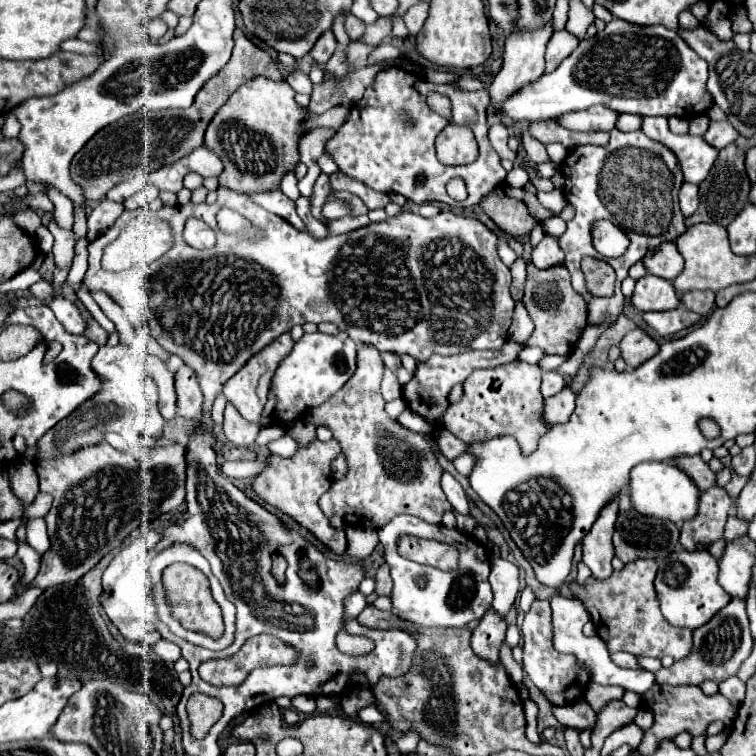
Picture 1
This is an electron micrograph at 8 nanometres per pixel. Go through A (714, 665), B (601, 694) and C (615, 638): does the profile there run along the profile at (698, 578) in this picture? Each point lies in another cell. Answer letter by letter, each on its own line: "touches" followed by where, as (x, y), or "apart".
A: touches (713, 616)
B: apart
C: touches (660, 607)

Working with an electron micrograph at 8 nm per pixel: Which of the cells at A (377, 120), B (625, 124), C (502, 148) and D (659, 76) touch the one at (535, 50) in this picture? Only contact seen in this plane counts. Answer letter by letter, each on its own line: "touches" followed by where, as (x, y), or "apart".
A: touches (489, 101)
B: apart
C: touches (500, 123)
D: touches (516, 93)

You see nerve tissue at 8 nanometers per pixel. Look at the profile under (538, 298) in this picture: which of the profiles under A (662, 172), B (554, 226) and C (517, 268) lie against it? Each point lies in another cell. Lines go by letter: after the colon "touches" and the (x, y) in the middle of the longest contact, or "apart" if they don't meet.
A: touches (577, 291)
B: apart
C: touches (524, 281)

